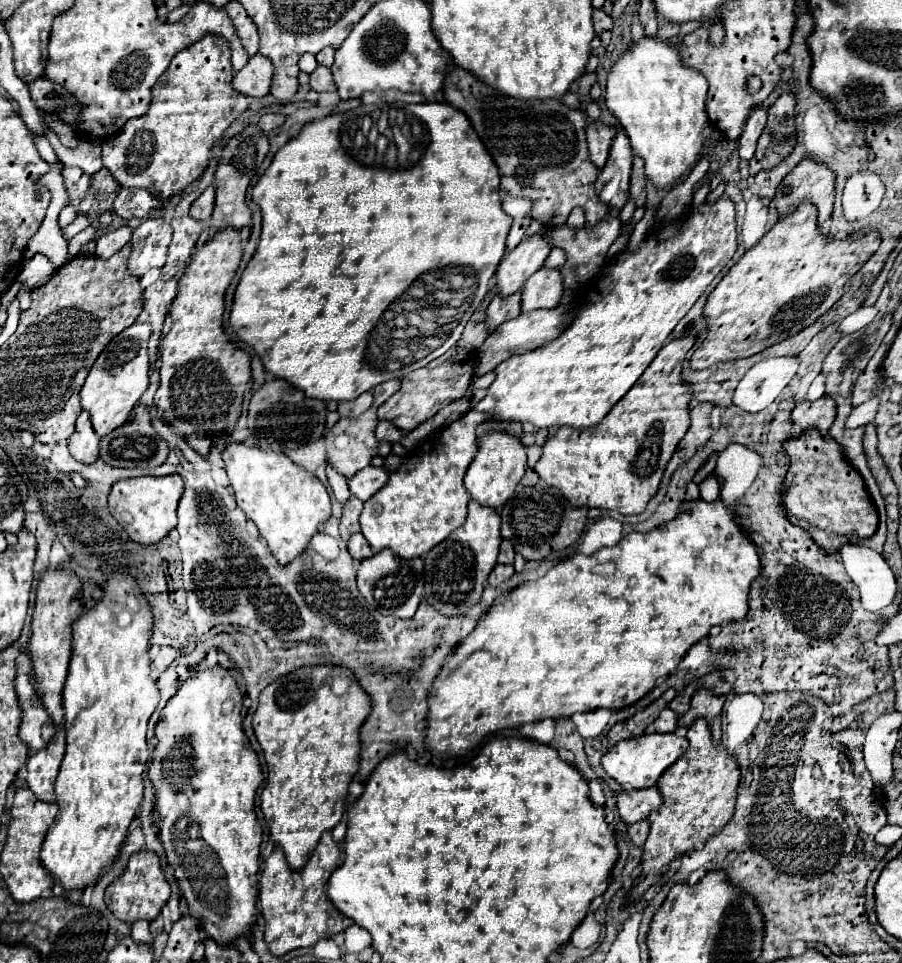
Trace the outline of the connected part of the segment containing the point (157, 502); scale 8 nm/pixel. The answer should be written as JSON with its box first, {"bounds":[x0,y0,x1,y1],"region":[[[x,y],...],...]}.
{"bounds":[109,474,183,544],"region":[[[179,474],[169,476],[139,476],[119,480],[109,494],[109,512],[125,528],[129,538],[139,544],[157,544],[171,528],[177,526],[177,502],[183,494],[183,480]]]}

